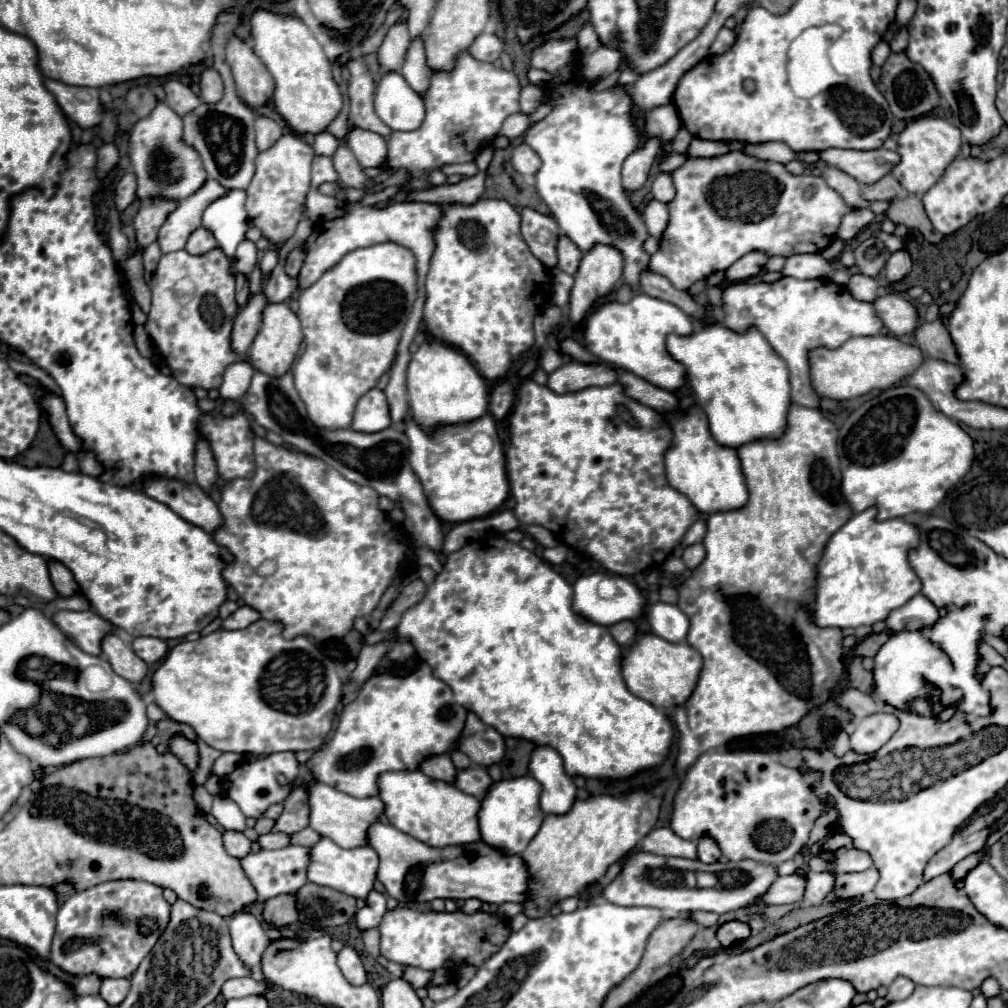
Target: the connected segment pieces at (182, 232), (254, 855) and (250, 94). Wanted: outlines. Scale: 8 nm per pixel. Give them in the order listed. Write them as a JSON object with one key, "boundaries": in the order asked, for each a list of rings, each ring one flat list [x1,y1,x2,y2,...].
{"boundaries":[[[208,178,200,190,196,190,192,196,184,198,178,208,168,216,164,226,158,232,158,242,162,252,174,252,184,248,188,236,202,224,202,212,216,200,224,198,228,194,228,188,220,186,220,182]],[[286,846,280,850,258,850,258,852,250,852,246,854,240,864,244,874,248,876,248,880,252,882,258,898,256,902,264,904,266,900,284,894,284,892,298,892,300,886,306,884,306,868,308,868,308,852,310,848,304,846]],[[230,36,226,44,226,62,232,68,238,96,250,108,266,104,274,90,272,76,268,74,268,68,264,66,264,62,256,58,254,50,242,38]]]}

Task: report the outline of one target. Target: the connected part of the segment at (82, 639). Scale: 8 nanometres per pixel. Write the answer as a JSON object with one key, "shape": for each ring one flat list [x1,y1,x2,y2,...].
{"shape":[[60,610,52,616,52,622,70,638,74,640,86,654,100,654,100,640,112,632,112,624,100,618,96,612,74,612,74,610]]}

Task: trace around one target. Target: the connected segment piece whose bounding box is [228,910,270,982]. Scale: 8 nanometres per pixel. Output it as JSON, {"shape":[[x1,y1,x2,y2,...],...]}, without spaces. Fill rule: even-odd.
{"shape":[[242,910,230,916,228,928,230,928,236,954,244,964,252,968,252,978,256,982,266,982,266,978,260,972,260,956,270,940,264,934,264,928,260,926,260,922,254,918,254,914]]}

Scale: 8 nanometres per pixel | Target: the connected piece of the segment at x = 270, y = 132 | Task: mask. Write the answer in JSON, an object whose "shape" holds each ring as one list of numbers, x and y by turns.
{"shape":[[258,116,256,118,256,146,258,150,270,148,282,136,282,128,274,118]]}

